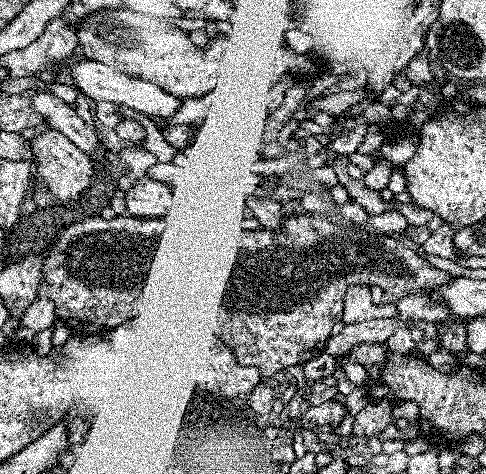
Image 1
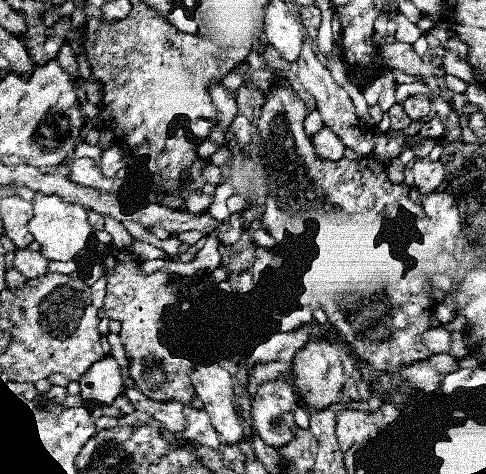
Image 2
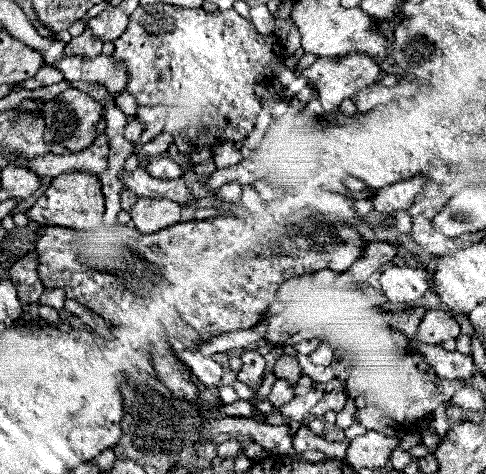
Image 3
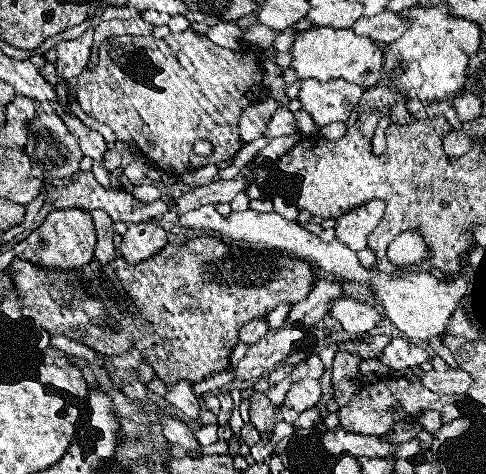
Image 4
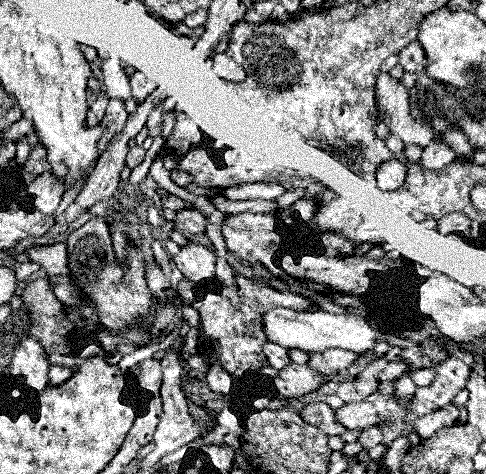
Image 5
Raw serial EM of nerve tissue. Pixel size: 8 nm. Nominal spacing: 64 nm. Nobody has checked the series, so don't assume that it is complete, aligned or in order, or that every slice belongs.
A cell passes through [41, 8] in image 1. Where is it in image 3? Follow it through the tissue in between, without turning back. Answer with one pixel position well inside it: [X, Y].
[15, 63]

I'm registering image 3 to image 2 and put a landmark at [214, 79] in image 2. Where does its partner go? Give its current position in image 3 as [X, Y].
[405, 196]

